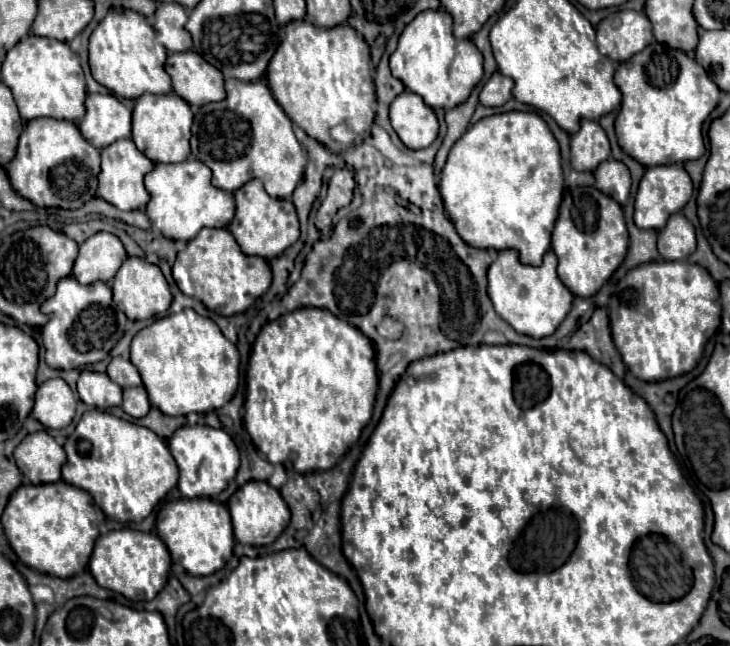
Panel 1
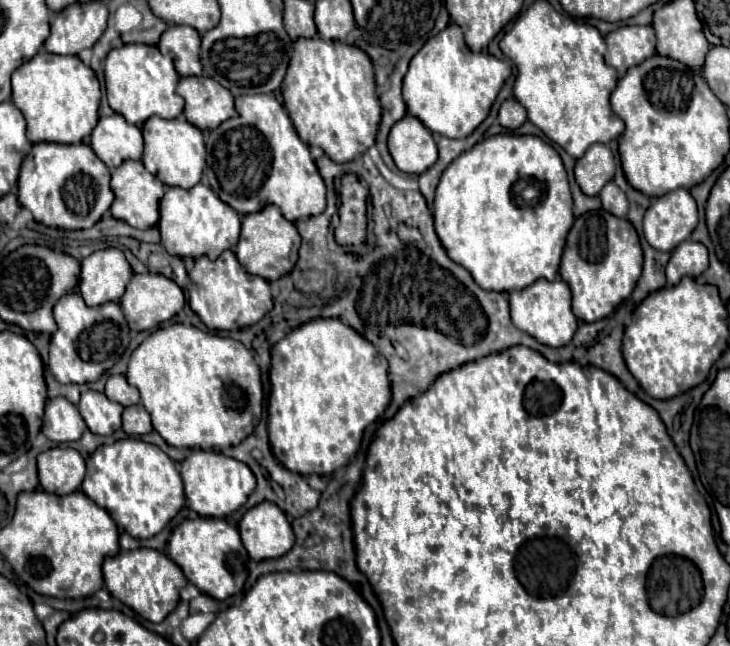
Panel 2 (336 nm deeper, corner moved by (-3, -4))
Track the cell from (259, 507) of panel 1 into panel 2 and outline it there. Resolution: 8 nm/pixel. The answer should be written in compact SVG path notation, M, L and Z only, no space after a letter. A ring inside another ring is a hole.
M270 501L246 511L238 529L242 543L254 561L278 559L294 545L294 533L286 515Z

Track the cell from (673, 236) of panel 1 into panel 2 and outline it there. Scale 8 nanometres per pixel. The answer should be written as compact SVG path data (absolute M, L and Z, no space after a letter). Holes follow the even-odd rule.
M682 241L678 249L672 251L672 257L666 267L668 285L676 285L684 275L698 277L708 267L708 249L696 241Z

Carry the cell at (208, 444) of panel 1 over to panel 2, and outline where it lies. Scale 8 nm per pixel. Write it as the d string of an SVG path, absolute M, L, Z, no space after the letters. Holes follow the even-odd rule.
M194 449L180 463L180 475L184 481L184 493L188 505L202 517L226 517L238 511L250 497L256 485L256 477L250 467L242 461L226 457L218 451L200 451Z

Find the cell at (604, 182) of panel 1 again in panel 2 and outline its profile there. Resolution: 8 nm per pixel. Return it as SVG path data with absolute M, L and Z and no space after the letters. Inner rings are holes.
M614 181L606 183L598 197L602 201L602 209L606 209L608 213L614 213L616 217L626 217L626 213L628 213L628 199L626 199L624 191Z

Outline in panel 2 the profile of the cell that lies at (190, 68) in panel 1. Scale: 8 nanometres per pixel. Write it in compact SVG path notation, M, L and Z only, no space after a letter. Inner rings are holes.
M182 77L176 93L186 101L184 117L202 131L236 115L232 93L210 77Z

